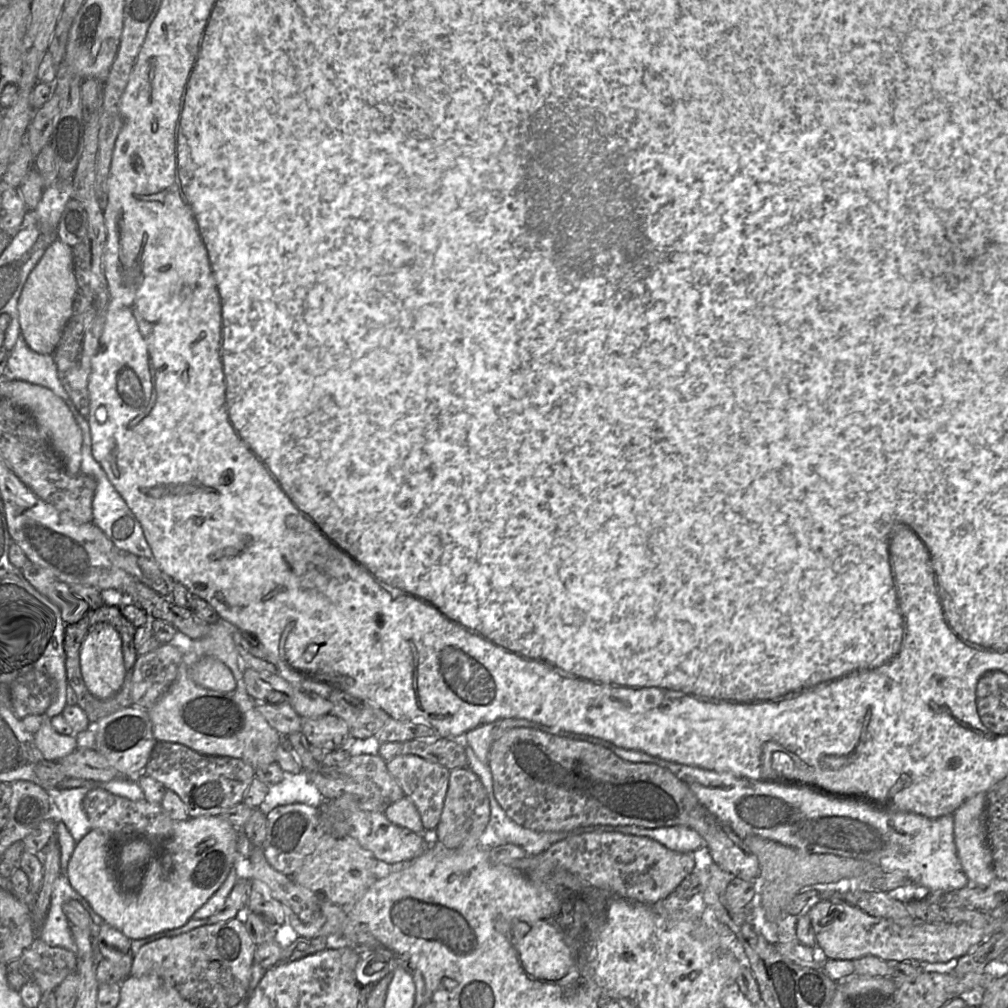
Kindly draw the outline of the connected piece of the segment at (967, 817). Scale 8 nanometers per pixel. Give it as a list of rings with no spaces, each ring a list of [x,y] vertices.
[[[979,793],[963,802],[953,813],[957,854],[969,884],[977,887],[986,887],[996,878],[986,832],[985,811],[986,793]]]

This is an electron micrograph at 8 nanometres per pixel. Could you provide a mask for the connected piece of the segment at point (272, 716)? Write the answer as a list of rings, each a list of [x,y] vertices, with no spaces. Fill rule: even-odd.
[[[255,703],[256,710],[268,724],[283,737],[294,732],[301,732],[301,717],[289,703],[268,704]]]

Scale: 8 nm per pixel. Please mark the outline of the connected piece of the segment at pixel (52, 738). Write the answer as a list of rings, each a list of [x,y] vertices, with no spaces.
[[[43,716],[39,730],[34,734],[39,757],[46,761],[57,762],[77,749],[75,735],[61,735],[52,727],[50,718]]]

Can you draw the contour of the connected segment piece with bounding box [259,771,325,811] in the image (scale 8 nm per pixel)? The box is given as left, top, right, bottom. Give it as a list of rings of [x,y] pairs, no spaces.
[[[305,771],[298,774],[284,772],[283,780],[278,784],[268,785],[268,788],[268,793],[259,807],[264,811],[294,803],[319,808],[325,801],[324,796],[311,782]]]

